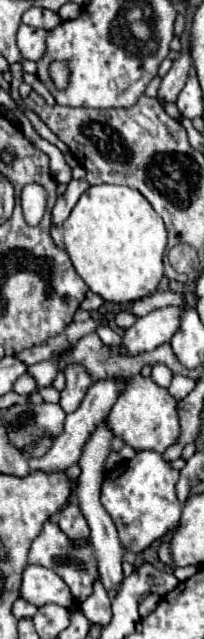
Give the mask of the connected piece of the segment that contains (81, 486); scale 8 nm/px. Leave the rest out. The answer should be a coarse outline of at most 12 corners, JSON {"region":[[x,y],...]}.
{"region":[[98,424],[82,448],[76,498],[106,590],[124,580],[124,548],[100,504],[112,430]]}

